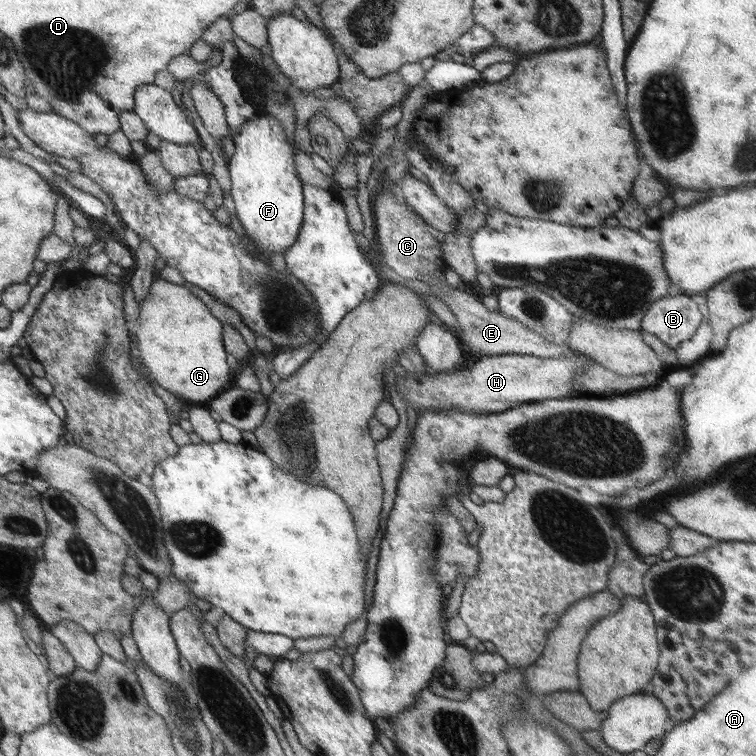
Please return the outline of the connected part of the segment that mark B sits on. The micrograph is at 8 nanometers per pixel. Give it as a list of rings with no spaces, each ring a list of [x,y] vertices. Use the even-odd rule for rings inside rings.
[[[674,292],[652,303],[640,330],[653,334],[675,350],[697,332],[702,322],[698,304],[682,293]]]

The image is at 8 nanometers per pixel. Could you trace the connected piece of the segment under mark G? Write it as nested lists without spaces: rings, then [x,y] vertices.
[[[156,278],[150,286],[148,296],[142,301],[139,314],[138,326],[135,330],[137,358],[164,390],[181,397],[190,405],[205,406],[216,399],[222,390],[226,390],[224,386],[230,382],[230,376],[228,376],[230,366],[226,364],[222,324],[206,310],[206,306],[192,294],[189,287]]]

